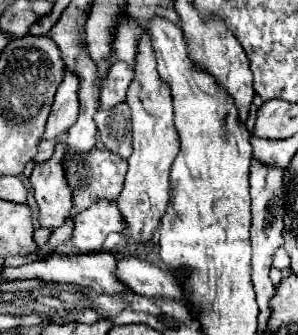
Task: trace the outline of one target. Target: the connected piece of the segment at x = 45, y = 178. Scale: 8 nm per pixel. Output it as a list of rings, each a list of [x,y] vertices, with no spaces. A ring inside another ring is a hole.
[[[59,144],[55,154],[47,162],[37,164],[29,178],[39,204],[41,224],[53,230],[65,222],[73,208],[73,196],[69,192],[69,184],[65,184],[65,168],[61,164],[65,152],[67,148]]]

